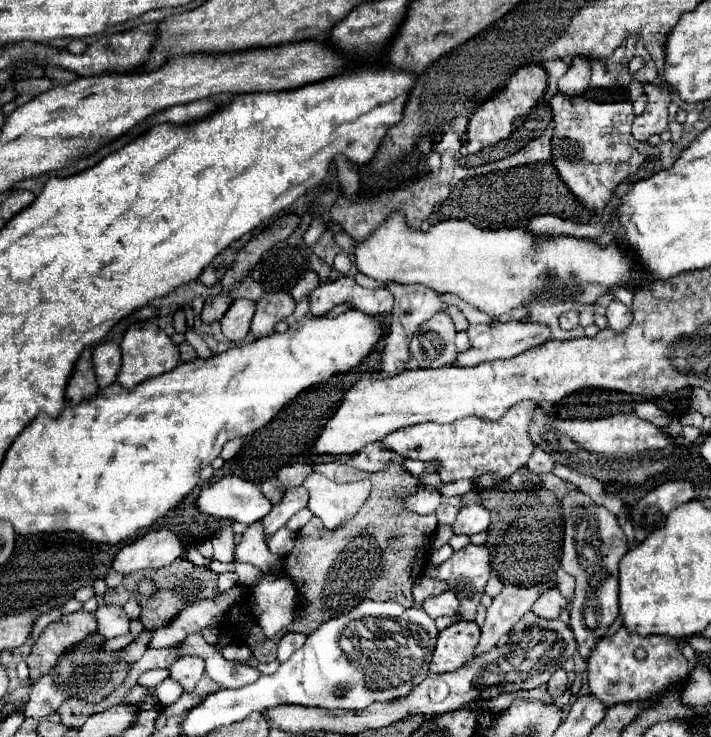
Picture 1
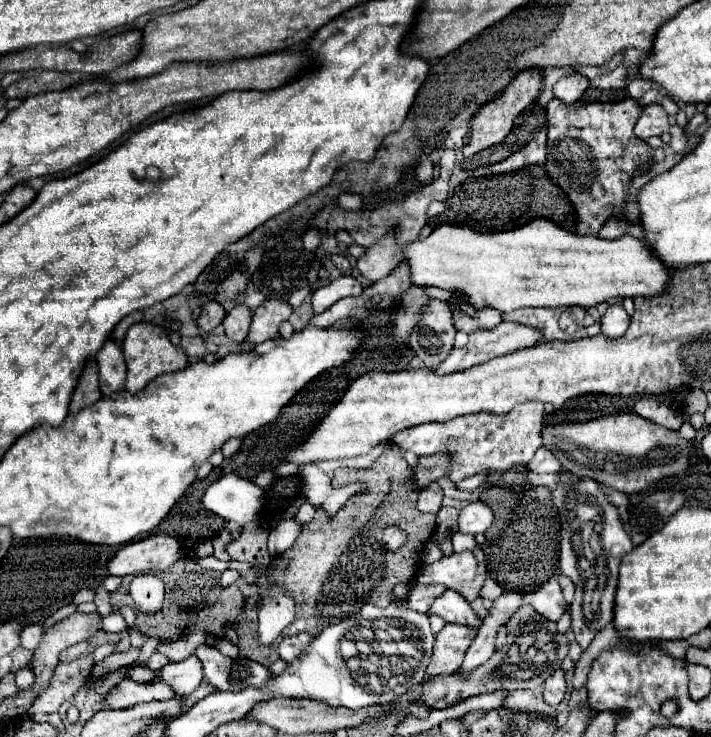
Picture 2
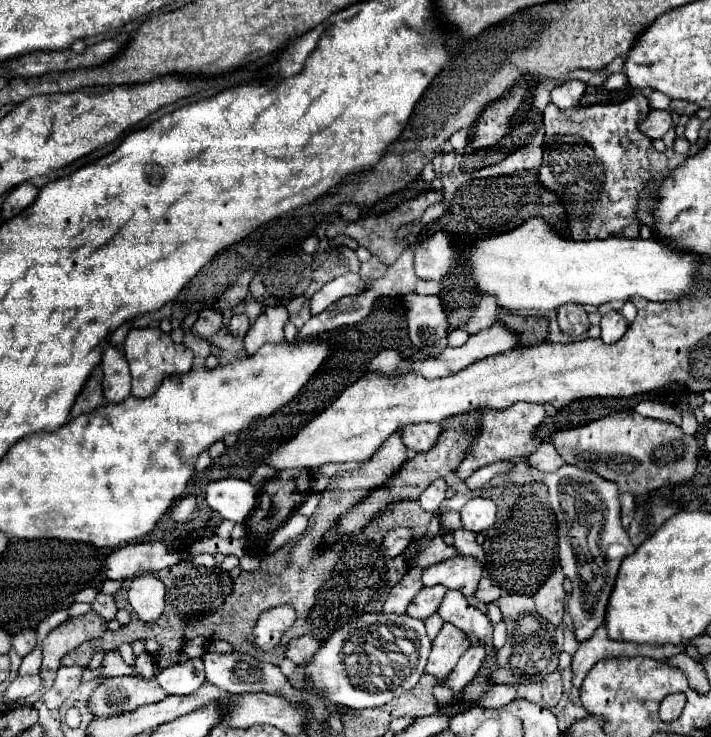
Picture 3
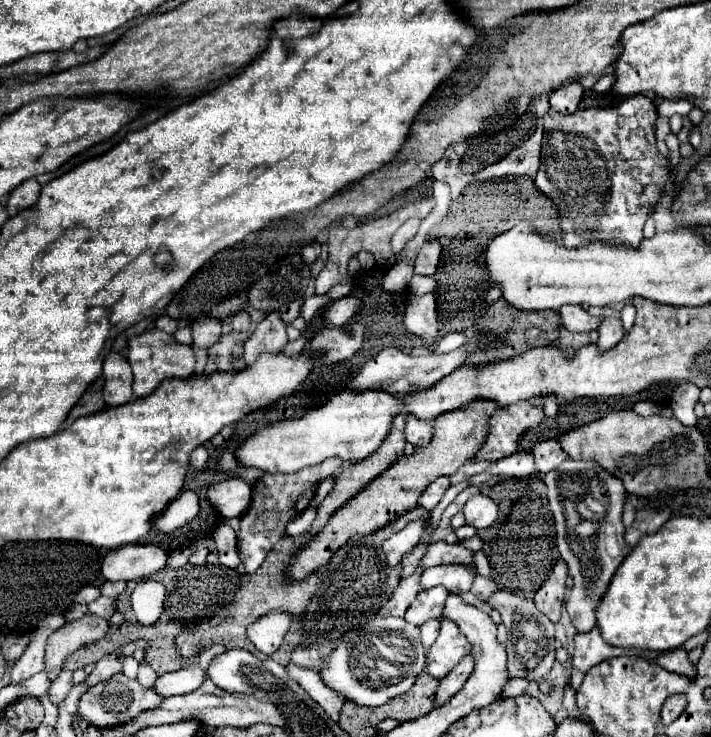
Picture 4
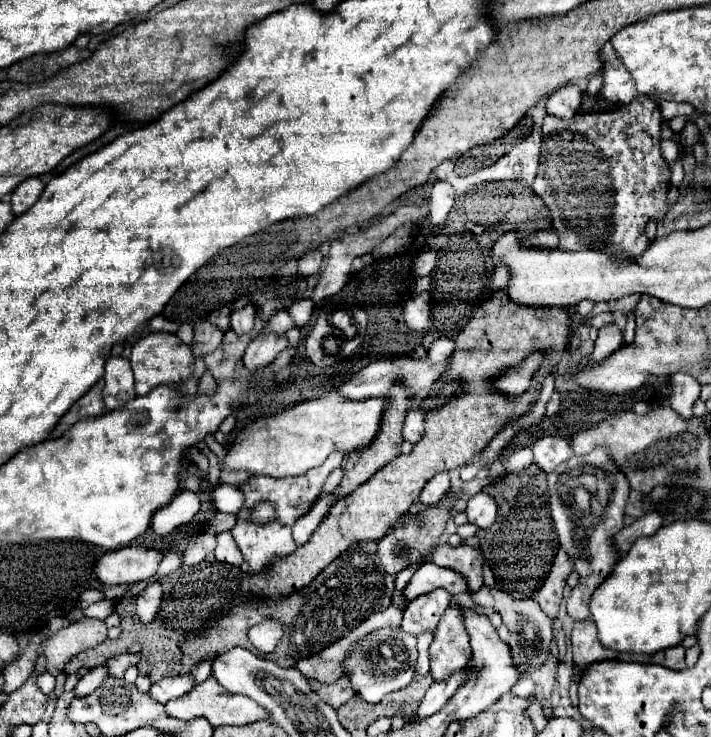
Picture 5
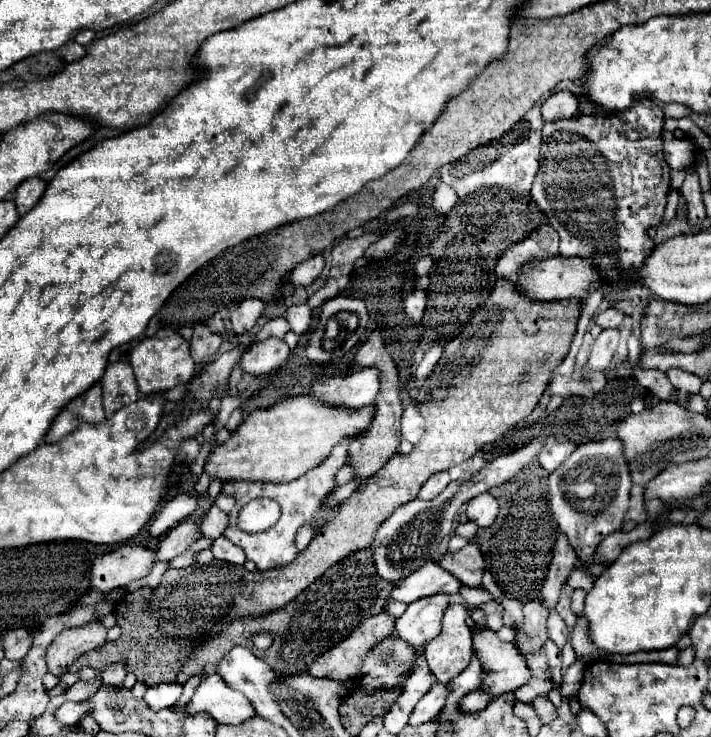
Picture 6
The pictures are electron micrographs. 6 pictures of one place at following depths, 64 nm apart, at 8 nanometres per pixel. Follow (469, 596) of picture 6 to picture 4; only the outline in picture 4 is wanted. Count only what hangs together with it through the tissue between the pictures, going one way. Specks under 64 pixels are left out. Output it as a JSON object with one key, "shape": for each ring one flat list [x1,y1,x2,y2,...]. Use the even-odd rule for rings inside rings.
{"shape":[[496,590,492,594,492,600,488,600,488,604,502,614,502,622,504,622,504,626,508,626,508,636,514,636,514,640,506,642,510,676,538,680,540,676,548,674,554,664,554,654,556,654,554,624,536,608,534,600]]}

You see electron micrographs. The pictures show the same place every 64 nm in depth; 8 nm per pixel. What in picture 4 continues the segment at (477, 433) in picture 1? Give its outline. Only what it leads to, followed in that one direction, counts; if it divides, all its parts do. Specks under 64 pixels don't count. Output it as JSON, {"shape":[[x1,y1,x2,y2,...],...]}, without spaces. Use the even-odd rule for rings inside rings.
{"shape":[[528,400,502,408,492,416,490,436,476,458,498,460,514,454,518,450,516,442,522,436,522,432,538,424,542,416,544,416,542,406,532,406],[408,414,408,416,406,416,406,430,404,430,406,442,410,442,410,444,414,444,414,446,424,446,424,444,428,444,428,440,430,440,430,436,432,436,430,428,432,428,432,422,428,424,428,422,424,422,424,420]]}

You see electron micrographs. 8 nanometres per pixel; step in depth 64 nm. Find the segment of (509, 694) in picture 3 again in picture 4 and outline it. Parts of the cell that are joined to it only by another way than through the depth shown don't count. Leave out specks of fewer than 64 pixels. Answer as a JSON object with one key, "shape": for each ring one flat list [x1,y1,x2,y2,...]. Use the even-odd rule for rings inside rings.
{"shape":[[514,678,508,682,508,688,504,690,504,696,520,696,526,694,528,688,528,680,526,678]]}

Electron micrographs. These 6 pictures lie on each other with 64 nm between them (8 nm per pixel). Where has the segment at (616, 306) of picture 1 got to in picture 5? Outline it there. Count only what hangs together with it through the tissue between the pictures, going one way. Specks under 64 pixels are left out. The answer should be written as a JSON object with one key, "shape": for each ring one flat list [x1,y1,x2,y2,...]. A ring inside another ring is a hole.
{"shape":[[606,326,600,330,596,342,594,342,594,352,592,360,594,362,604,362,610,358,618,348,622,346,622,332,618,326]]}

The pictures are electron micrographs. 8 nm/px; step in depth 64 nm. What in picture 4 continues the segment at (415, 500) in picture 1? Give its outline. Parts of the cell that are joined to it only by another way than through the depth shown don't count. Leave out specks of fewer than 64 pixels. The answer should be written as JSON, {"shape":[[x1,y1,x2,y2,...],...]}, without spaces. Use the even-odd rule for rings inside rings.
{"shape":[[440,476,440,478,436,478,436,480,424,490,424,494,420,496,420,506,426,508,428,512,434,510,436,504,440,502,440,498,444,496,444,492,448,490,448,486,450,486,448,476]]}

